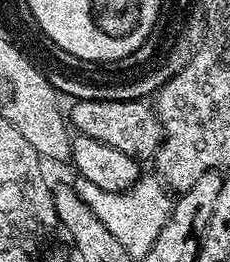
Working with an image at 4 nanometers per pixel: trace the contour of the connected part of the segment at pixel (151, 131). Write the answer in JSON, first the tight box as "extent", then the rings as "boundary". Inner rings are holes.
{"extent":[67,101,161,159],"boundary":[[[79,101],[72,102],[73,110],[68,110],[67,121],[80,136],[99,139],[99,143],[107,143],[107,147],[115,147],[115,151],[123,151],[123,155],[131,155],[138,159],[152,158],[161,146],[161,124],[154,106],[140,101]]]}

